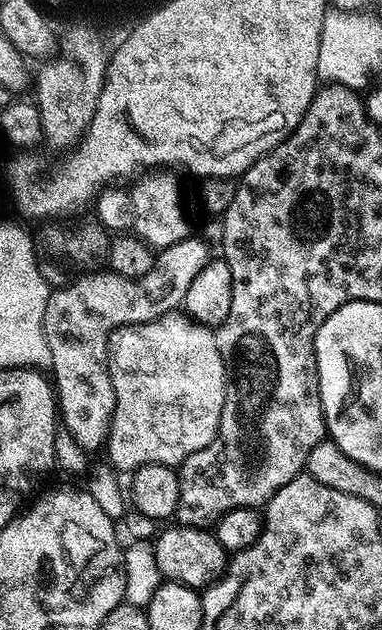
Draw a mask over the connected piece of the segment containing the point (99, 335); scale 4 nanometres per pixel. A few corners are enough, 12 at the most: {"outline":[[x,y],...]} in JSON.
{"outline":[[196,235],[137,281],[54,288],[43,331],[59,421],[89,455],[115,411],[109,337],[180,310],[211,260]]}

